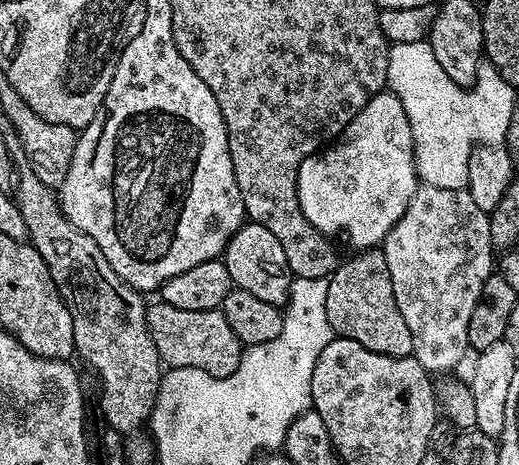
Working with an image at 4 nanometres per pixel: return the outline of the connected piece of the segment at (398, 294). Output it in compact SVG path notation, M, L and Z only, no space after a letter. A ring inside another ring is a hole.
M420 183L405 214L401 214L397 226L389 230L381 245L389 266L389 278L393 278L397 310L401 310L401 318L405 318L409 325L409 334L413 334L411 355L429 374L447 374L455 370L468 348L469 318L473 315L473 306L477 306L477 298L481 298L481 286L485 286L493 274L490 221L490 215L483 212L464 189L445 190L441 186Z

